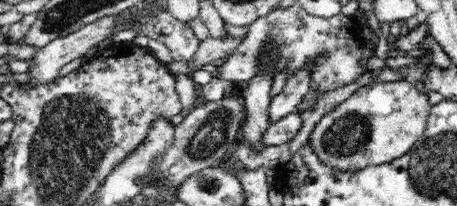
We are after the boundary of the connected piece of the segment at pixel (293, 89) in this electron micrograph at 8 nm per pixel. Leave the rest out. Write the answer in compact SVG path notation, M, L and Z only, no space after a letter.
M319 51L316 55L310 56L302 66L292 71L282 92L276 95L270 106L270 117L272 121L283 118L288 114L296 112L296 106L311 89L313 74L321 63L330 55L330 51Z

